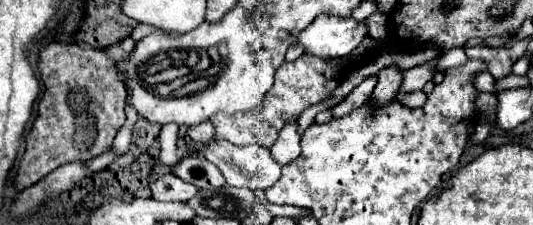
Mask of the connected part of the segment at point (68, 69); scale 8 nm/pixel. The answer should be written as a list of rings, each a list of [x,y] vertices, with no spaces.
[[[52,42],[40,52],[38,68],[44,94],[34,126],[26,136],[26,152],[16,176],[18,190],[40,182],[62,164],[90,160],[102,154],[112,146],[114,136],[126,122],[126,86],[116,62],[102,48]]]

